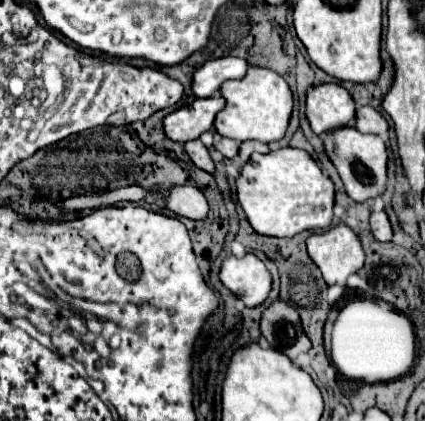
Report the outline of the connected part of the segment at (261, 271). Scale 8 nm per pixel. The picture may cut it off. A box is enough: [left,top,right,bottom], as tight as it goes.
[220,253,272,307]

